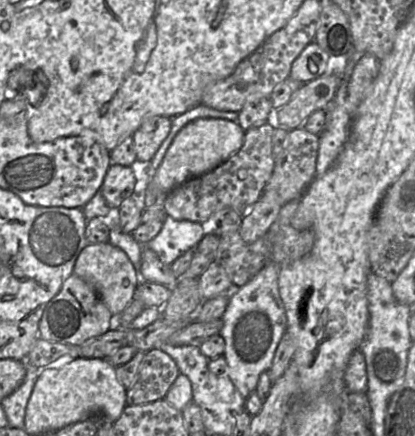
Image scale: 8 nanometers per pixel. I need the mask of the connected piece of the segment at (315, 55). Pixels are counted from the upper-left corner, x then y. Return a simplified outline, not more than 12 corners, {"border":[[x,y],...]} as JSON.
{"border":[[309,43],[293,61],[289,78],[321,77],[330,55]]}

